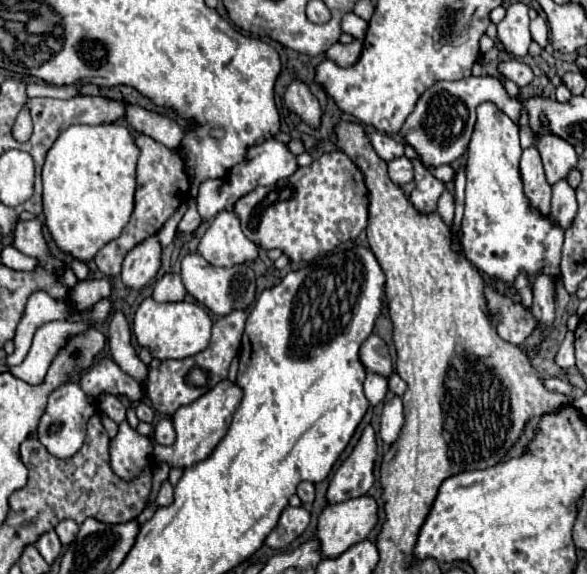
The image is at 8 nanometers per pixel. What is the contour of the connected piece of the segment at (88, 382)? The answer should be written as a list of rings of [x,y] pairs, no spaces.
[[[100,359],[98,365],[88,369],[80,377],[80,387],[88,395],[102,395],[102,393],[112,393],[112,395],[126,395],[130,402],[140,400],[142,391],[139,383],[129,375],[126,375],[118,365],[110,359]]]

